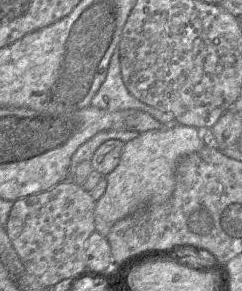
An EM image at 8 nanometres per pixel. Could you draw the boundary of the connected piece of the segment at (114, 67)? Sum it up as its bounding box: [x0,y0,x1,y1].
[91,45,177,126]

